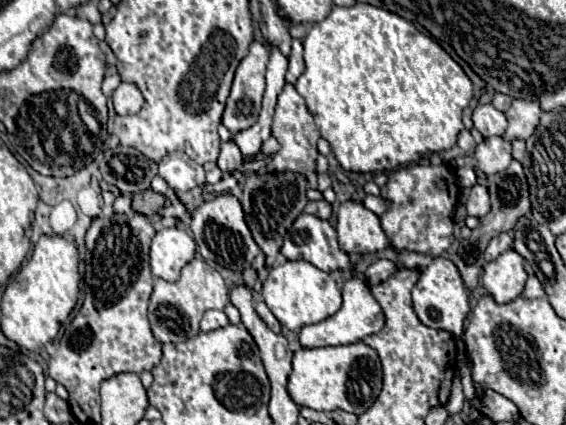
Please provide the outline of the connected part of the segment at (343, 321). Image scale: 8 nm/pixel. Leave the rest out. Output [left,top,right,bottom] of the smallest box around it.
[300,278,384,348]

